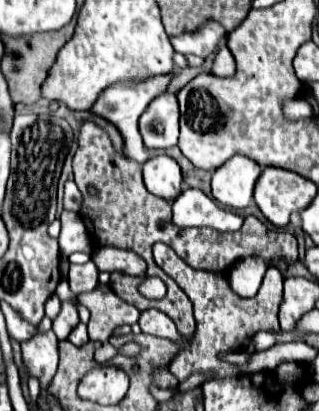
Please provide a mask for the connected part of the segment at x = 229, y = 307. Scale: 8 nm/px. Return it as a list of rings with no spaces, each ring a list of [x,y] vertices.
[[[155,244],[153,246],[153,256],[155,262],[163,268],[165,274],[169,274],[179,288],[183,288],[189,296],[189,300],[193,302],[195,308],[195,334],[189,340],[183,338],[167,338],[171,342],[179,344],[179,352],[173,356],[169,370],[179,378],[179,382],[183,382],[191,372],[195,370],[213,370],[217,368],[217,376],[215,378],[225,378],[225,376],[239,376],[241,371],[233,368],[233,364],[227,362],[219,362],[217,354],[219,352],[237,352],[241,348],[241,342],[261,330],[279,330],[279,320],[277,320],[277,312],[279,312],[279,302],[283,296],[283,278],[281,272],[277,268],[269,268],[265,274],[265,280],[259,288],[259,292],[253,298],[241,298],[237,296],[231,286],[229,286],[229,278],[227,274],[215,274],[209,270],[195,270],[189,264],[185,264],[175,250],[171,250],[171,246],[167,244]]]

